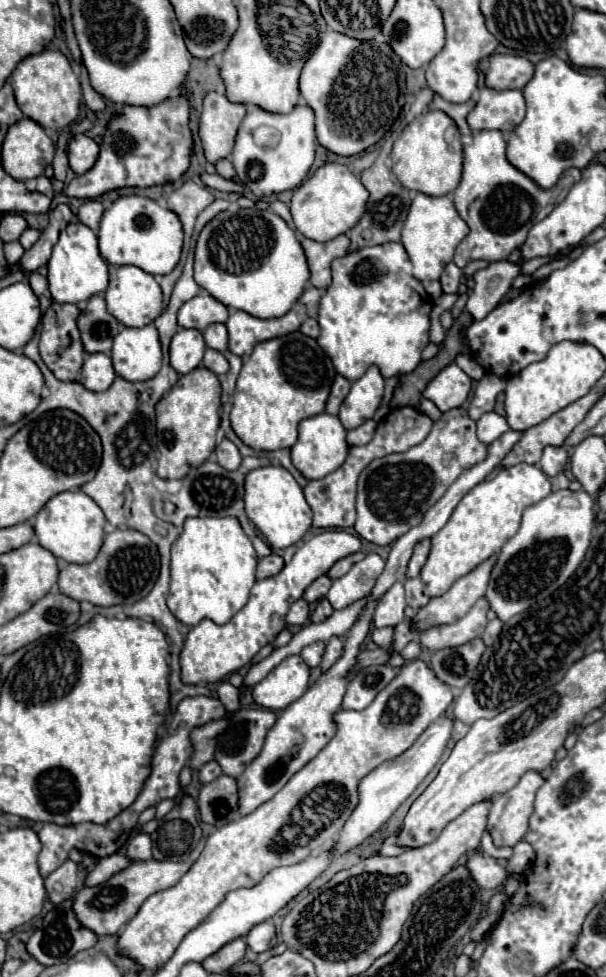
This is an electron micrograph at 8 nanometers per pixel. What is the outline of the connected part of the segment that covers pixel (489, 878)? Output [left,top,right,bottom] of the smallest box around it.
[466,854,508,890]

